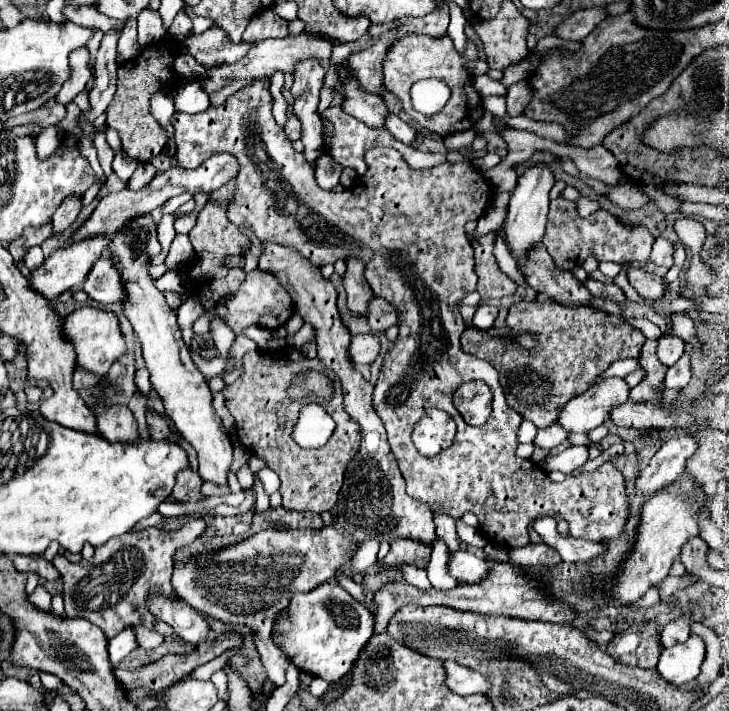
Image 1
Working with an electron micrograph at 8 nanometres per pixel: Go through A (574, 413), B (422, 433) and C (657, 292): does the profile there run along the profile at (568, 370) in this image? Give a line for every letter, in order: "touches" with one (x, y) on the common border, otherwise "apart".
A: touches (569, 400)
B: apart
C: apart

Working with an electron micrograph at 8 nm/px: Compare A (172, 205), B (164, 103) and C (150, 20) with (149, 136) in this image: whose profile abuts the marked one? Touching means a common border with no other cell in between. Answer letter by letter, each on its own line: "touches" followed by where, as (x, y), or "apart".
A: apart
B: touches (150, 105)
C: touches (152, 43)

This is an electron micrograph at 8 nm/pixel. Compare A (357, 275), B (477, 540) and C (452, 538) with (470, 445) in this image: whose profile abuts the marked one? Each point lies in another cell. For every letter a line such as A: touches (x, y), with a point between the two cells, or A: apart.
A: touches (363, 271)
B: touches (483, 534)
C: touches (446, 515)

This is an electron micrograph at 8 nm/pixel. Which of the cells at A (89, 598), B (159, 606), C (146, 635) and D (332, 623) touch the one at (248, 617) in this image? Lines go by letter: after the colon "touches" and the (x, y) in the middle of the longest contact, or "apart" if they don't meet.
A: touches (172, 583)
B: touches (190, 605)
C: apart
D: touches (302, 593)

